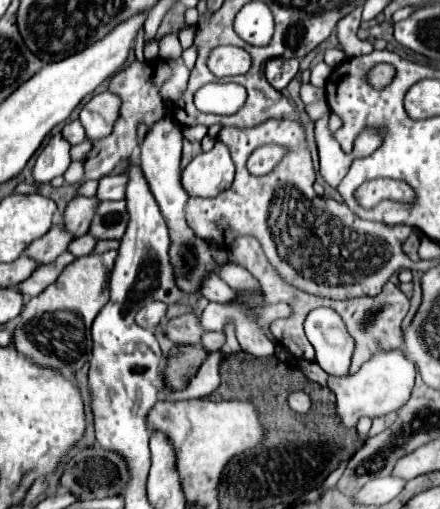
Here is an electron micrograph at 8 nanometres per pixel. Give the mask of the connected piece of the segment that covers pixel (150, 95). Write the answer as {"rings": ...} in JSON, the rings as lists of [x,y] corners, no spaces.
{"rings":[[[134,60],[130,66],[116,72],[108,84],[108,92],[116,94],[122,100],[122,108],[118,112],[118,120],[114,124],[114,132],[106,136],[106,140],[94,140],[92,150],[84,158],[84,180],[100,180],[108,176],[120,162],[126,162],[136,148],[136,126],[144,122],[152,126],[164,116],[164,102],[160,96],[160,86],[170,78],[170,66],[162,60]]]}

